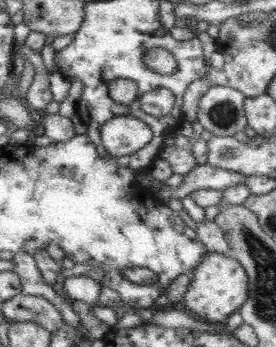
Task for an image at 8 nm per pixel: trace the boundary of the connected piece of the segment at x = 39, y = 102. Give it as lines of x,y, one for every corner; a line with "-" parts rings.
25,44
21,46
19,55
27,55
30,62
35,69
35,75
33,82
27,89
27,94
24,97
24,101
27,104
31,104
35,109
44,109
52,101
52,93
49,89
50,86
50,74
51,70
44,64
42,54
35,52
27,47

